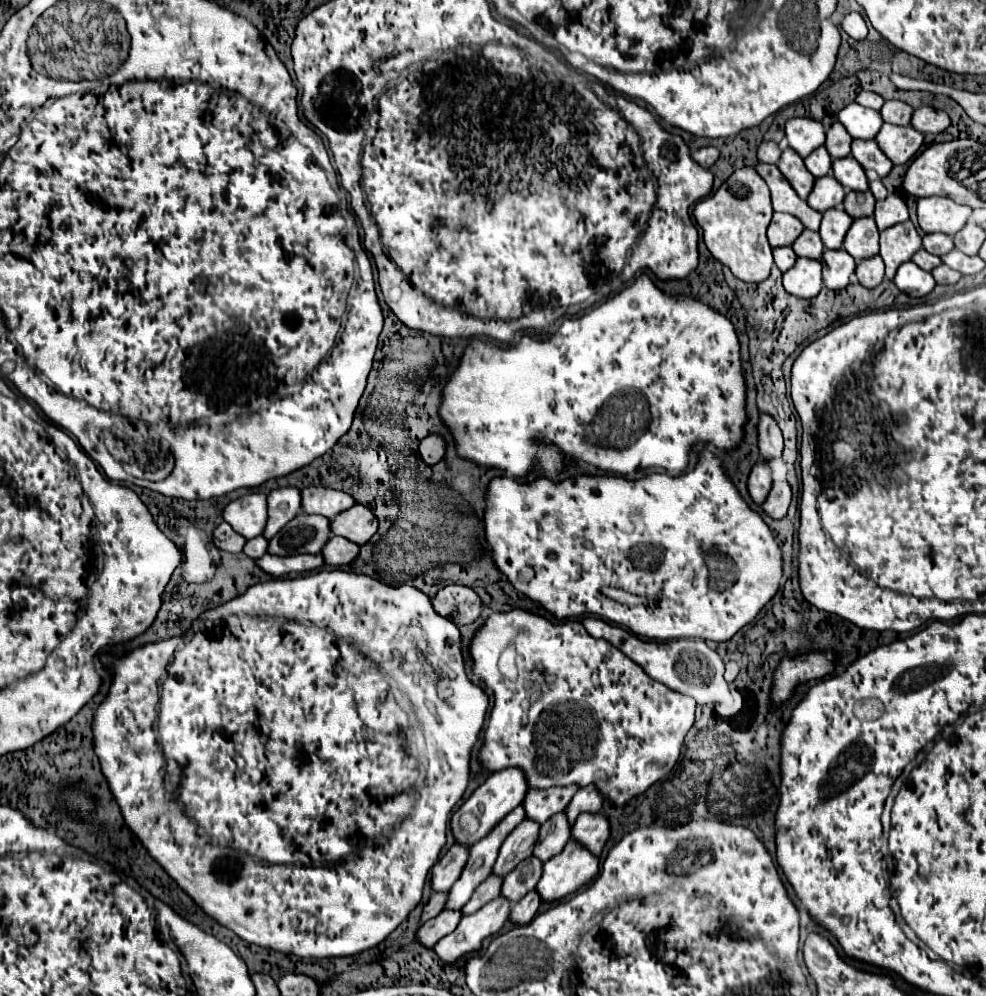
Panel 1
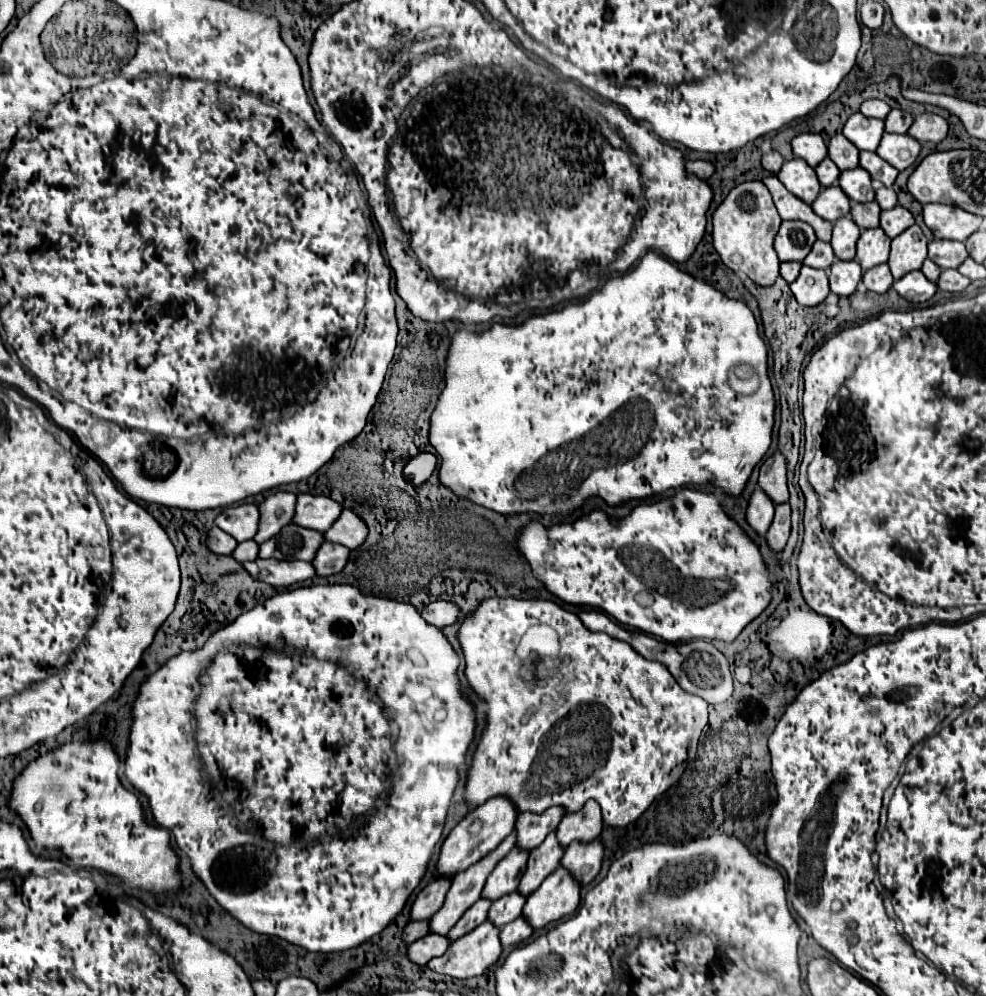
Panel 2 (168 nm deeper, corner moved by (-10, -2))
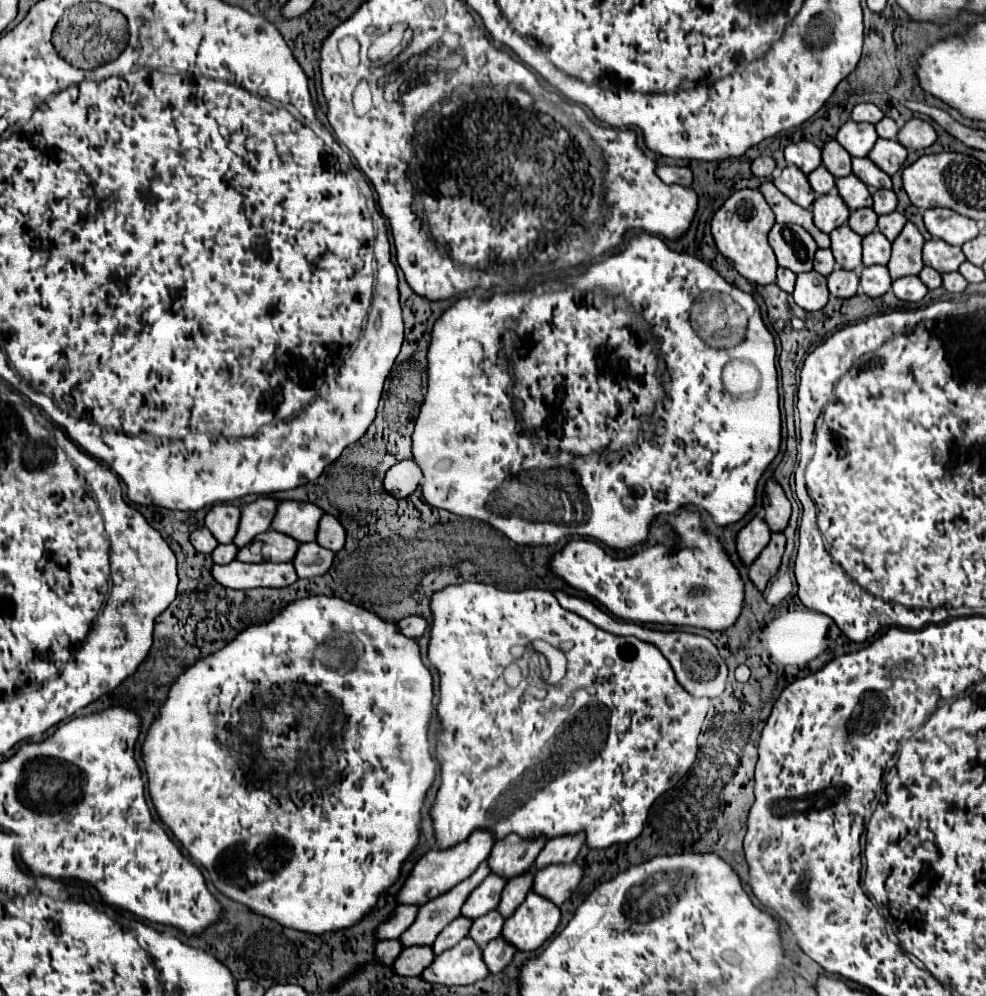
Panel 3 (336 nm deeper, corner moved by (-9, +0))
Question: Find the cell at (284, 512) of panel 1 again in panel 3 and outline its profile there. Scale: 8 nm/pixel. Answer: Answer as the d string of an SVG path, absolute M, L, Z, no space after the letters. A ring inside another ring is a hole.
M260 497L248 505L242 505L238 533L232 543L236 547L244 547L246 543L250 543L250 539L254 539L254 535L268 531L276 505L278 505L278 501L274 501L270 497Z

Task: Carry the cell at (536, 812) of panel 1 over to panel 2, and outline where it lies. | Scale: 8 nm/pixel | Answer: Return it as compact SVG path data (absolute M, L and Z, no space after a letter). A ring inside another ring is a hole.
M561 805L551 807L543 813L519 813L519 819L515 823L517 829L517 845L523 849L535 849L545 841L545 837L557 829L559 821L565 817L565 811Z

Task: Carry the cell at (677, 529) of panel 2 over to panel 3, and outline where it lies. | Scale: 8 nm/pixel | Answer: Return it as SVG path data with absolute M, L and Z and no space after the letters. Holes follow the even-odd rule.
M682 511L674 519L674 529L680 537L676 549L666 545L644 547L628 559L612 559L600 545L584 539L572 541L554 555L552 571L574 589L598 599L620 619L634 623L692 625L710 631L728 629L738 619L744 603L744 585L736 567L730 563L718 539L702 529L696 513Z

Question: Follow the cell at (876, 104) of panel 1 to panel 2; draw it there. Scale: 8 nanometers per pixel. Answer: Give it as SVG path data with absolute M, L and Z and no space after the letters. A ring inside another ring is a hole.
M867 99L867 101L863 101L863 105L861 105L861 113L867 115L867 117L885 119L889 111L891 111L891 107L889 107L885 101L881 101L881 99Z

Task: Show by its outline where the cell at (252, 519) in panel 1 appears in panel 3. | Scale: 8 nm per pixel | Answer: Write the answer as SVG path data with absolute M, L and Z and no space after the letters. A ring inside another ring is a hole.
M214 505L206 513L206 527L218 539L218 543L232 543L238 529L238 507L234 505Z

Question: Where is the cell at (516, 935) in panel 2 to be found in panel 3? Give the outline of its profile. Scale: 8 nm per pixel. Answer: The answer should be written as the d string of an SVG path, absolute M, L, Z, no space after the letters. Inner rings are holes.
M498 937L498 939L490 941L490 943L482 949L482 961L484 961L486 967L488 967L488 973L490 973L490 975L496 975L496 973L500 973L500 971L512 961L514 953L516 953L516 951L514 951L502 937Z

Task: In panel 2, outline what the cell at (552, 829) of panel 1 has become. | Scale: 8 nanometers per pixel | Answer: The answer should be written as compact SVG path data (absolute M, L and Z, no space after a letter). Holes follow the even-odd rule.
M553 831L539 847L531 849L527 869L523 873L523 879L517 891L521 891L523 895L531 895L543 883L543 879L559 867L563 853L565 853L565 847L559 843L557 833Z

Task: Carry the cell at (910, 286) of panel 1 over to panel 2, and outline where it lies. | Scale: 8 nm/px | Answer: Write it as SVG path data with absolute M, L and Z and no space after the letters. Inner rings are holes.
M911 271L903 279L895 281L893 289L911 303L923 303L935 295L937 285L929 281L921 271Z

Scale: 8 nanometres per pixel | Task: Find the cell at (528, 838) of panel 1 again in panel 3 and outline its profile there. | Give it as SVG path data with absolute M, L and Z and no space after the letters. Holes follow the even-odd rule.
M488 875L482 881L482 885L466 899L460 915L466 919L478 919L494 911L498 907L498 899L504 885L506 885L506 879L494 879L494 875Z

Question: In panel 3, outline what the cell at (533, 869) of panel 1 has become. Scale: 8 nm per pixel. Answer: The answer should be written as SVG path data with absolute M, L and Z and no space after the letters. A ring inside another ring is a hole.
M492 911L490 915L484 915L482 919L476 919L476 921L472 923L472 929L470 929L468 935L470 935L480 947L484 947L484 945L488 945L492 939L496 939L496 937L500 935L502 923L504 923L504 919L502 919L496 911Z

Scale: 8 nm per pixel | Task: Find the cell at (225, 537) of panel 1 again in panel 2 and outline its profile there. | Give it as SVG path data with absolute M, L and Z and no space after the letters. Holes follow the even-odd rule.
M213 527L213 529L209 531L207 547L209 547L213 553L217 553L217 555L231 555L237 545L239 545L239 543L237 543L233 537L229 537L223 529Z

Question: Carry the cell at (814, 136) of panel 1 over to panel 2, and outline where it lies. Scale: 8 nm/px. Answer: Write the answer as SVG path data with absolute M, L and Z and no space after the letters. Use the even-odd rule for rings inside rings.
M801 133L793 141L793 155L803 157L811 167L817 167L827 157L825 139L819 133Z

